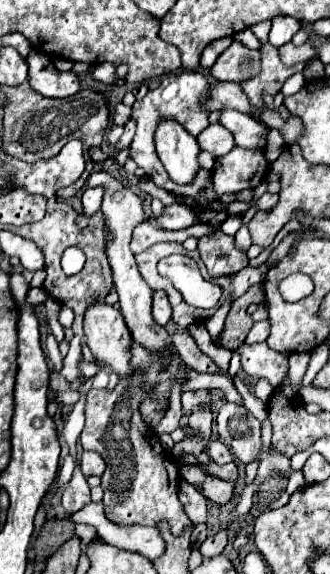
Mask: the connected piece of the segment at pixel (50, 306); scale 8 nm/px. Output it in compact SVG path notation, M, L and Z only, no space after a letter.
M50 297L44 303L44 307L47 312L48 324L50 326L50 329L53 330L53 336L57 338L57 342L61 342L61 340L63 340L63 327L58 321L58 313L59 313L61 304Z

